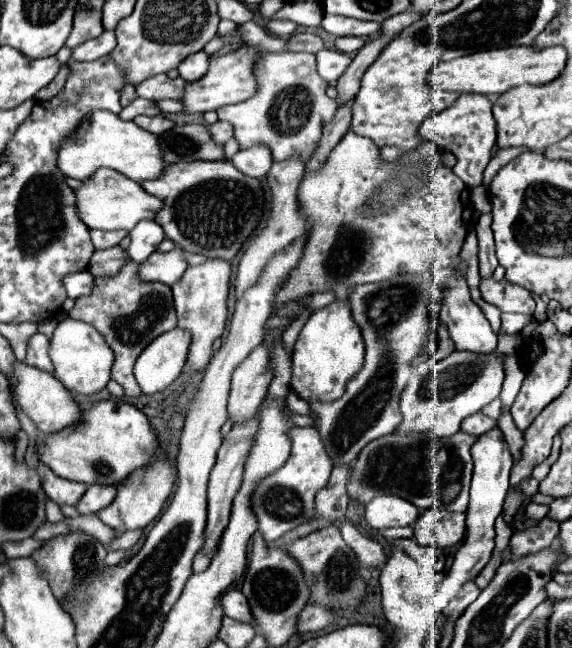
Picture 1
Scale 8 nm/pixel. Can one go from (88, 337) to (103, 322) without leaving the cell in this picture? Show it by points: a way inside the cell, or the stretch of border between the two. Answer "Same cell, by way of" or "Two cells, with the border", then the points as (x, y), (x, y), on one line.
Two cells, with the border (67, 314), (74, 320), (92, 325), (104, 336), (104, 340), (106, 340), (115, 356), (111, 369), (111, 379)

